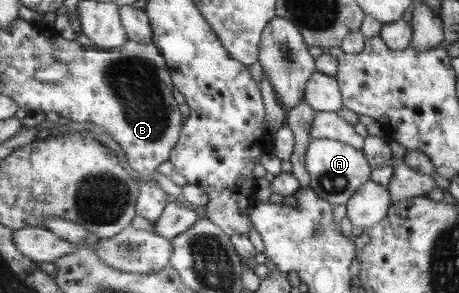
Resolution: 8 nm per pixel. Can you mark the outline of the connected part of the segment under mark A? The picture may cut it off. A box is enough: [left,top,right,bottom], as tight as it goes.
[305,139,374,205]

